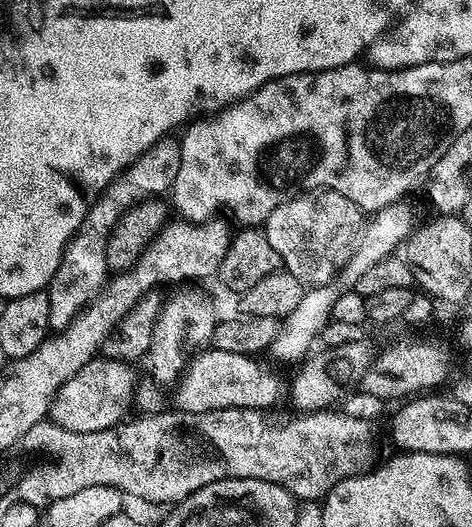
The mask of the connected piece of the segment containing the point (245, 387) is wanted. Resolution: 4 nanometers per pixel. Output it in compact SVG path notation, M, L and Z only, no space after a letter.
M207 348L190 361L177 390L177 402L189 416L206 414L215 409L257 409L276 407L281 393L286 393L287 382L280 378L267 363L256 357L235 352Z

